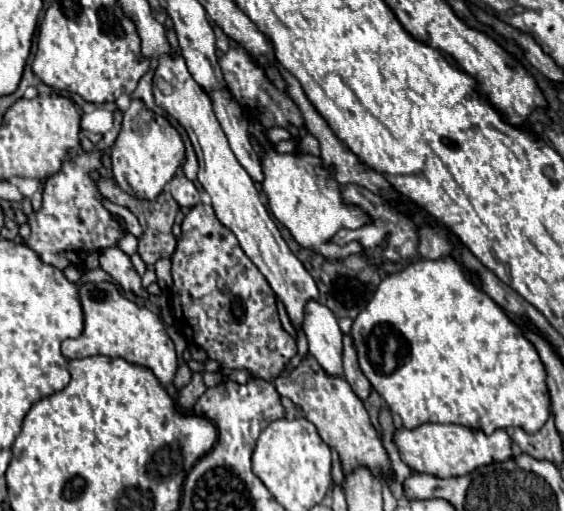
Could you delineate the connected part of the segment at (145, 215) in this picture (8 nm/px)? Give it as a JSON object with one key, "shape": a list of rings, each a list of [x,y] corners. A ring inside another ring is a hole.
{"shape":[[[100,177],[96,181],[96,189],[100,191],[102,197],[106,197],[108,201],[112,201],[116,205],[122,205],[122,207],[130,209],[138,217],[138,221],[142,225],[142,231],[144,231],[142,237],[140,237],[140,241],[138,241],[138,253],[140,253],[140,257],[142,257],[142,261],[146,265],[154,265],[158,259],[170,257],[174,253],[174,249],[176,249],[176,237],[172,235],[172,225],[174,225],[174,217],[176,217],[180,205],[170,197],[170,193],[162,191],[154,199],[154,203],[152,201],[144,201],[144,199],[136,199],[136,197],[124,193],[110,177]]]}

